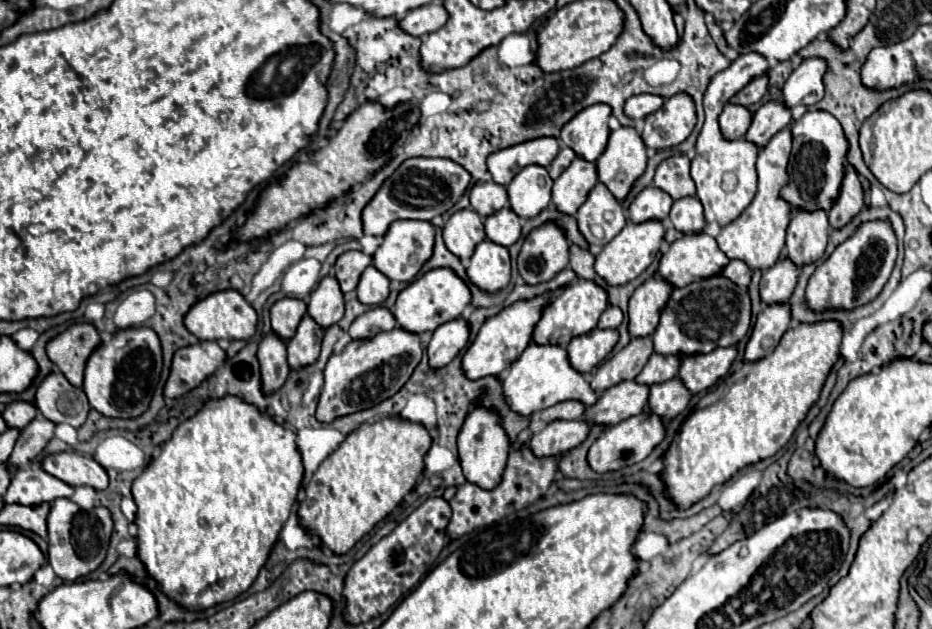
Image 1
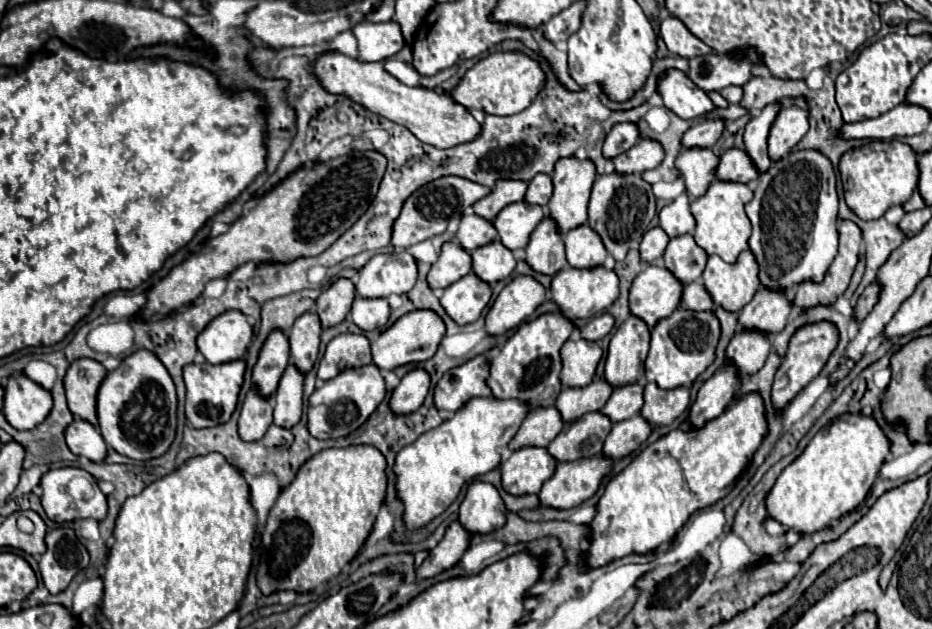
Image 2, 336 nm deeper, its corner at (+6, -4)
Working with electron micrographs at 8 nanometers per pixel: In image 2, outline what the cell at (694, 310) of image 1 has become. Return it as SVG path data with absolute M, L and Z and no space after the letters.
M680 306L672 316L658 320L652 328L652 342L646 358L646 380L660 388L692 386L692 382L714 362L718 340L720 322L714 312L694 312Z

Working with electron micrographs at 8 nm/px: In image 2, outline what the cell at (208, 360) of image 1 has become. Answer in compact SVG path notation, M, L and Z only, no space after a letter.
M230 360L224 364L188 364L184 366L184 382L186 382L186 418L194 428L210 428L224 424L238 402L238 392L244 376L244 360Z

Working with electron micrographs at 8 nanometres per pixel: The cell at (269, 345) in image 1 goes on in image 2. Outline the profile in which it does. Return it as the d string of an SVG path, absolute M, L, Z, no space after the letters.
M256 386L250 388L250 392L246 394L246 400L242 404L242 412L240 412L240 420L238 420L238 434L240 438L252 442L252 440L260 440L266 430L272 424L272 404L268 398L264 398Z

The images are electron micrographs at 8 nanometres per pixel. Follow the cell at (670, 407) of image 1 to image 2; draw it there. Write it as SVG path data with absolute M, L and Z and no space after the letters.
M640 414L624 420L624 422L616 422L612 432L608 434L606 442L604 442L604 454L608 454L610 458L622 458L626 456L626 452L636 452L640 448L640 444L644 444L648 440L652 432L652 424L642 418Z

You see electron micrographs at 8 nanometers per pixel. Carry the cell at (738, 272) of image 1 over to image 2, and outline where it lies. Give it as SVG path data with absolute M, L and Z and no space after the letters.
M690 282L688 286L684 286L682 302L684 302L684 308L688 310L712 310L714 308L712 296L708 294L702 282Z

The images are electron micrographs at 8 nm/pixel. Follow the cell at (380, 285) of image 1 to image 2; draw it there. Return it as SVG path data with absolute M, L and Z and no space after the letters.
M356 296L352 304L352 320L362 330L382 328L390 318L390 308L386 298L362 298Z

